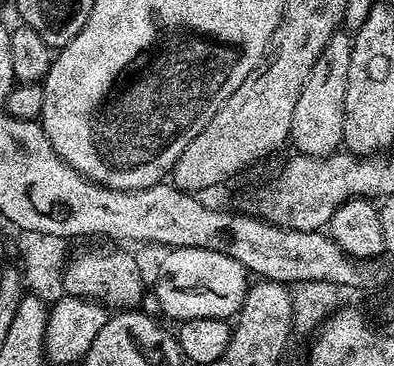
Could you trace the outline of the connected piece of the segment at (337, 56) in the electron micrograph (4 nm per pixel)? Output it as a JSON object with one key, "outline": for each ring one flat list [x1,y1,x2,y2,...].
{"outline":[[335,32,334,38,320,51,320,59,316,59,316,67,308,75,304,87,300,91,300,99,296,99,296,111,292,111,292,127,290,141,297,152,311,157,325,157,339,152,344,135,344,91,348,87,348,63,350,62,350,47,352,37,349,32]]}

